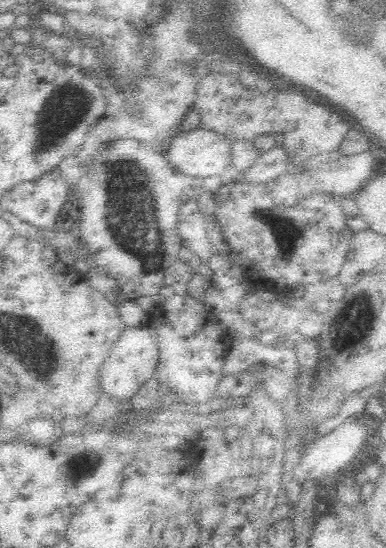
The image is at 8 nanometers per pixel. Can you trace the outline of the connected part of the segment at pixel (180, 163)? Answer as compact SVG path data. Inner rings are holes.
M192 133L192 137L188 137L188 141L180 141L174 149L172 149L171 156L169 157L168 165L170 170L180 169L184 175L214 175L220 173L224 167L228 165L231 167L231 153L232 146L227 144L224 140L215 139L213 133Z

